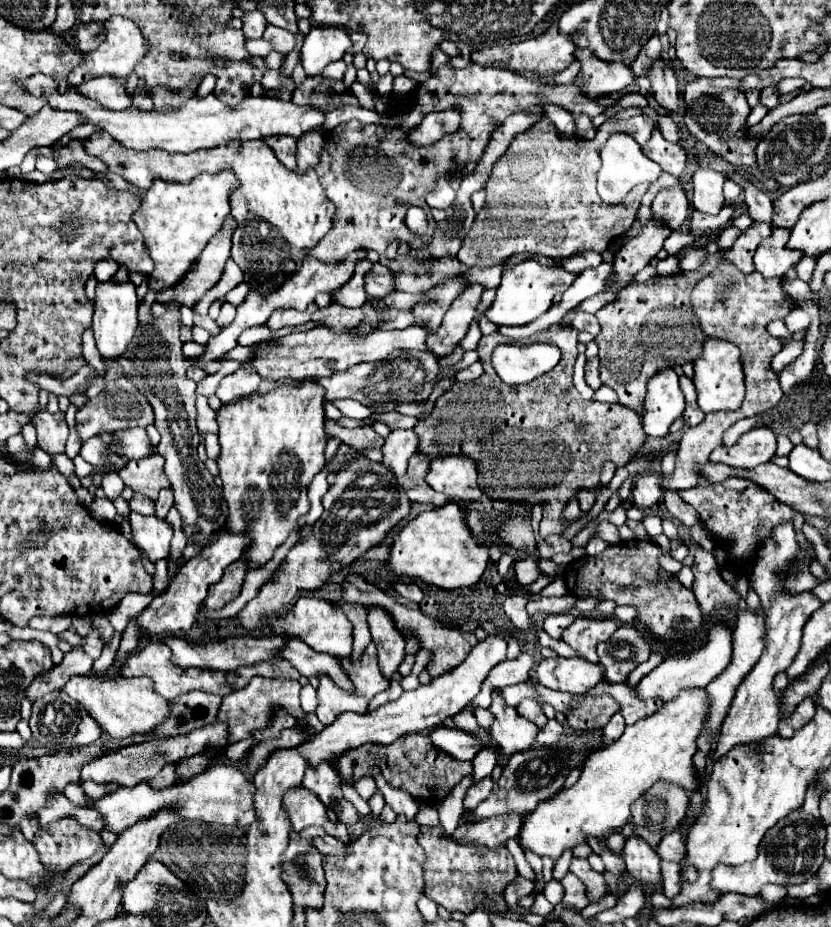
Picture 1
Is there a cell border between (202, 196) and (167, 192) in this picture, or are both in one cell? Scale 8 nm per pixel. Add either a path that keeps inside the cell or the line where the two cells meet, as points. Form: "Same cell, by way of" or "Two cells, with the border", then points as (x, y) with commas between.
Same cell, by way of (185, 196)

